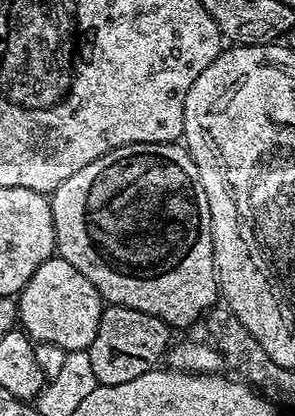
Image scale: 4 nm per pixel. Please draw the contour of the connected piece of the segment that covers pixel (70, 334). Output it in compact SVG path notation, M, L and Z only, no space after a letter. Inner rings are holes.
M59 257L46 260L18 296L18 323L28 338L36 343L58 345L69 353L83 352L94 341L101 310L102 300L94 285L74 265Z

